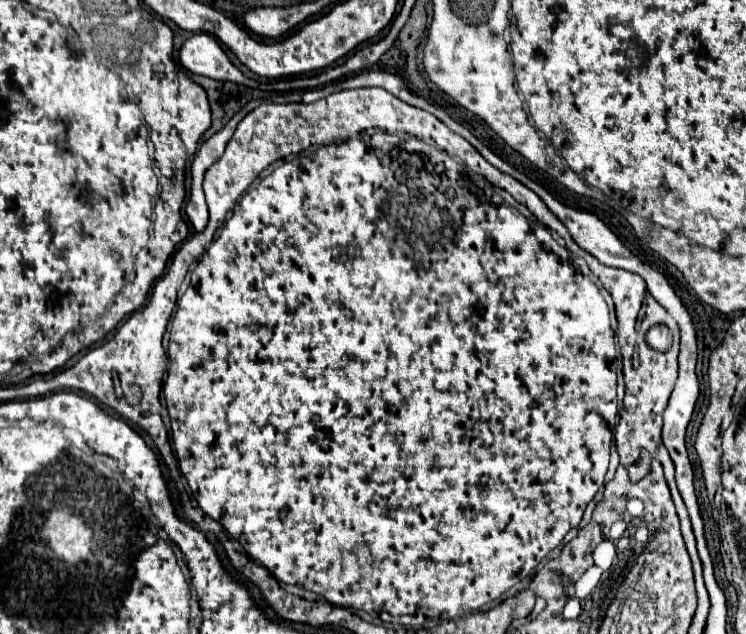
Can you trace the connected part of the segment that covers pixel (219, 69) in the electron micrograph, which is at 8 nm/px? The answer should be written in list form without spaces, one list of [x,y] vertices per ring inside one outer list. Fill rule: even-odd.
[[[193,34],[191,38],[187,38],[179,50],[179,62],[183,64],[185,70],[193,74],[259,88],[257,80],[243,76],[243,72],[229,62],[219,42],[215,38],[209,38],[209,34]]]

